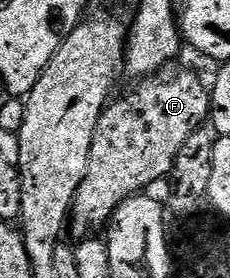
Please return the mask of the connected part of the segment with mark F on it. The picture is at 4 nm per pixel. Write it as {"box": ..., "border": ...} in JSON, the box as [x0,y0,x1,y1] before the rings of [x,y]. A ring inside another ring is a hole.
{"box":[72,70,212,236],"border":[[[197,70],[162,78],[143,78],[139,87],[132,88],[123,99],[115,98],[102,112],[92,137],[88,173],[74,198],[72,231],[74,227],[76,234],[89,236],[93,227],[105,228],[125,199],[145,192],[165,175],[167,178],[188,137],[209,120],[212,91],[202,84]]]}

